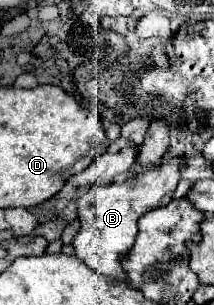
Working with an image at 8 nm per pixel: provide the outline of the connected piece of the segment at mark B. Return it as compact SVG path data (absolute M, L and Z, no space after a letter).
M172 157L170 161L160 163L154 169L136 173L120 183L112 183L104 187L94 185L86 195L78 197L76 207L82 227L72 241L76 247L76 257L102 275L126 279L120 261L130 249L130 245L134 245L134 239L138 235L138 219L146 211L168 205L172 201L172 193L180 181L182 165L184 165L182 157Z

